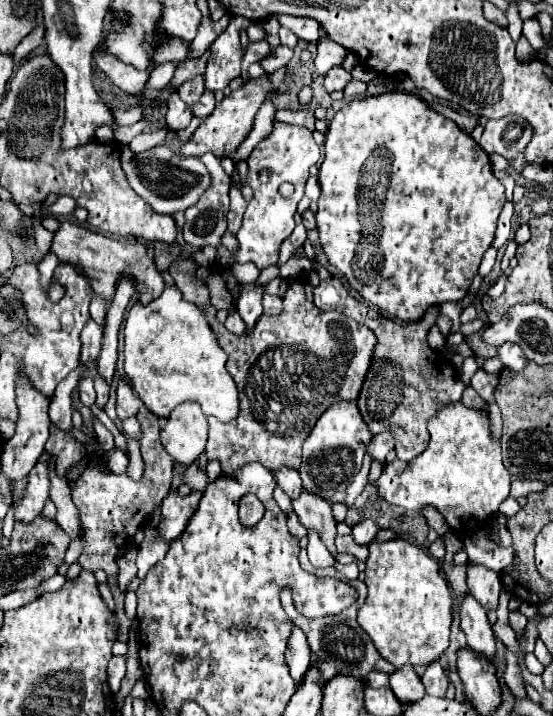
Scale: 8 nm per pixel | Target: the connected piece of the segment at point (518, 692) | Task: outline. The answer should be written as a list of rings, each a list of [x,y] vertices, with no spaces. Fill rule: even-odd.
[[[507,650],[507,670],[505,670],[505,684],[511,688],[515,698],[525,698],[525,688],[523,688],[523,676],[517,658]]]

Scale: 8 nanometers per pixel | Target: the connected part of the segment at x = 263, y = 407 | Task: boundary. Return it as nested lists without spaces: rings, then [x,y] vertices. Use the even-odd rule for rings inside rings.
[[[295,278],[289,282],[289,288],[283,296],[283,312],[277,316],[261,316],[251,336],[235,336],[225,330],[223,324],[215,320],[215,308],[205,300],[205,290],[199,284],[197,294],[191,298],[209,320],[209,326],[213,328],[213,334],[217,336],[217,342],[221,348],[225,348],[229,360],[227,370],[233,376],[237,390],[239,390],[239,416],[237,420],[225,424],[217,418],[209,418],[209,442],[207,442],[207,458],[217,458],[221,462],[221,468],[229,474],[233,474],[237,468],[249,464],[249,462],[261,462],[271,472],[279,466],[293,466],[299,468],[301,464],[301,446],[305,438],[309,436],[313,424],[319,420],[319,416],[337,400],[357,400],[361,384],[365,380],[365,374],[373,360],[373,346],[377,342],[375,334],[355,322],[347,320],[345,314],[333,310],[323,312],[317,306],[313,306],[313,294],[311,286],[305,278]]]

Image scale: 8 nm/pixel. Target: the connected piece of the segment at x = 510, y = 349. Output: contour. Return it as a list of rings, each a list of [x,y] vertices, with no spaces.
[[[505,342],[503,346],[499,346],[499,358],[501,362],[507,366],[507,368],[513,368],[513,370],[523,370],[527,366],[527,358],[525,354],[521,352],[521,348],[517,344],[509,344]]]

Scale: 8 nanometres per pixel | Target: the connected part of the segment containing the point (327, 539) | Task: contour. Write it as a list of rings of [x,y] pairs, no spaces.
[[[303,490],[299,498],[293,500],[293,510],[305,528],[315,528],[319,532],[323,544],[336,556],[335,520],[329,502],[323,500],[321,496],[313,496],[313,492]]]

